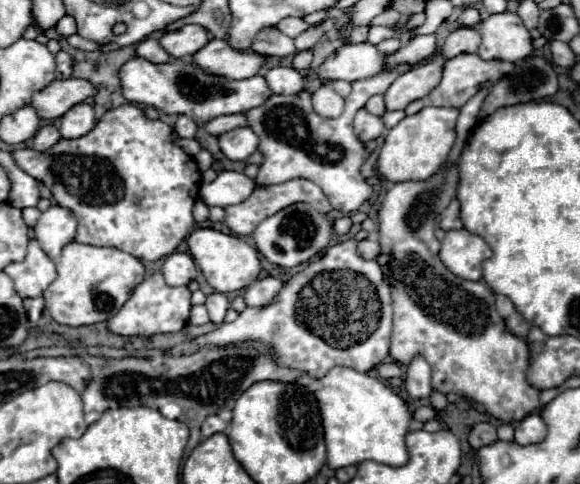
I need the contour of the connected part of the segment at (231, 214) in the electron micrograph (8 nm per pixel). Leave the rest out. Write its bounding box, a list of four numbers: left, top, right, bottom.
[225,180,331,236]

